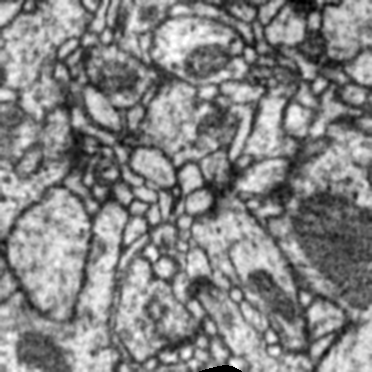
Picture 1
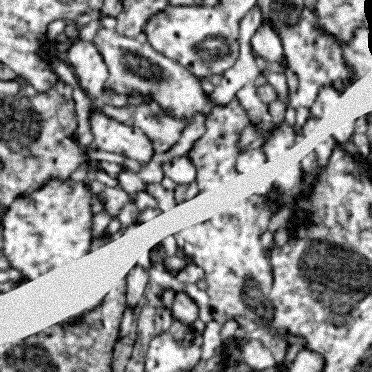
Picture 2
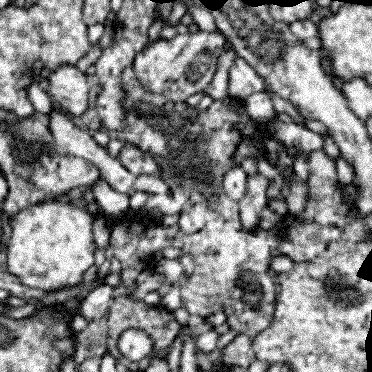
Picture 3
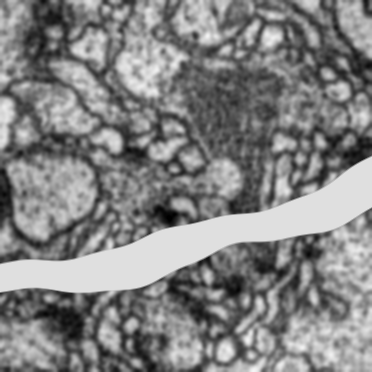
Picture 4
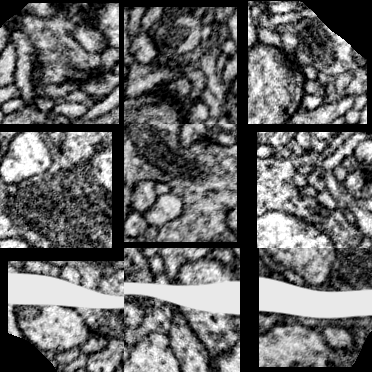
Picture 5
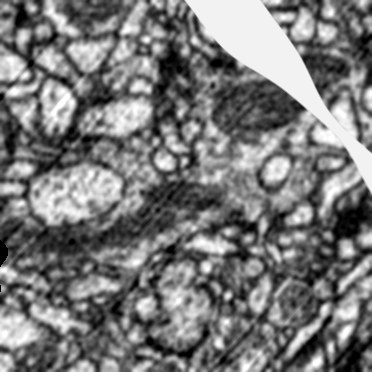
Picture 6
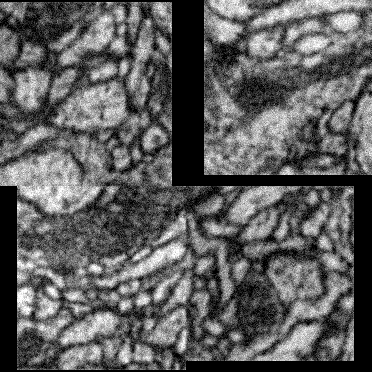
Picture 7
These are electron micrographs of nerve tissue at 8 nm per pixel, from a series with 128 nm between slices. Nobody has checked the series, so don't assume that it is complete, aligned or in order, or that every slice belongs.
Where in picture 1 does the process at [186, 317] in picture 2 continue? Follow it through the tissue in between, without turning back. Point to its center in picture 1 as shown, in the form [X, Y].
[164, 268]

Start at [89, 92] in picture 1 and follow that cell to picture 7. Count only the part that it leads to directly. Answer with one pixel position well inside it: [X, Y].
[34, 55]

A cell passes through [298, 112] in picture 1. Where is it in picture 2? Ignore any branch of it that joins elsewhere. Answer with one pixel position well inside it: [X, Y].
[279, 145]

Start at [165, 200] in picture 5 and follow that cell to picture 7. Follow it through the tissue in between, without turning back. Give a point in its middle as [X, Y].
[121, 158]

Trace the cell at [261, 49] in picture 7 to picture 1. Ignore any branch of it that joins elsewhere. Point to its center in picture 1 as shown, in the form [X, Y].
[289, 29]

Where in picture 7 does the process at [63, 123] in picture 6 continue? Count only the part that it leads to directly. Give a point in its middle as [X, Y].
[31, 86]

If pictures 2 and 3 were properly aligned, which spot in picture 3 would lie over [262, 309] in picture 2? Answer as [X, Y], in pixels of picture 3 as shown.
[263, 321]

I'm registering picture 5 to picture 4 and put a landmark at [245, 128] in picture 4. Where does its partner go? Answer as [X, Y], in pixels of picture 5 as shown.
[80, 191]

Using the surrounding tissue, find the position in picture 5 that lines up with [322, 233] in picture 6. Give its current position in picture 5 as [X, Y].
[94, 71]

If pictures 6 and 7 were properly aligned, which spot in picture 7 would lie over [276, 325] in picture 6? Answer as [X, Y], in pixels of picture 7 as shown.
[219, 321]

